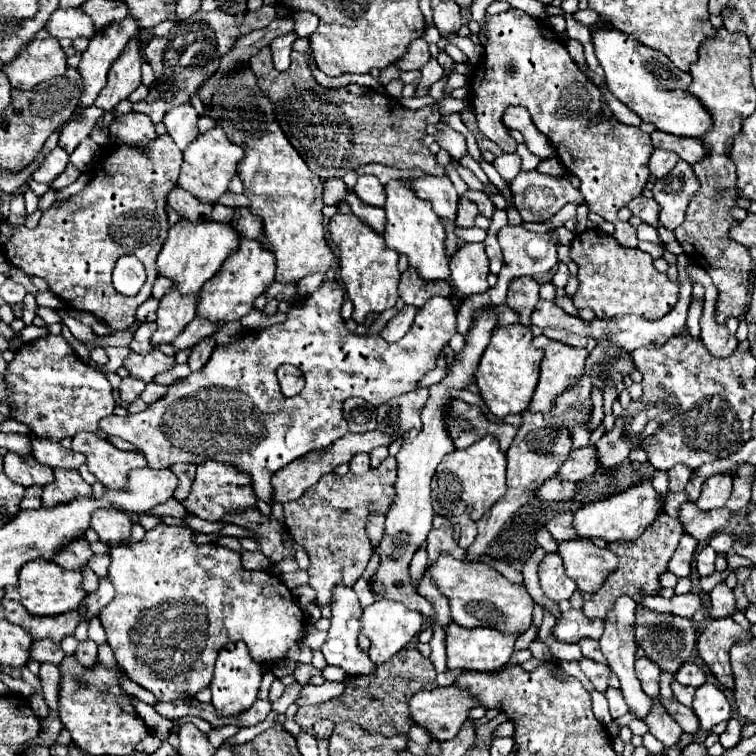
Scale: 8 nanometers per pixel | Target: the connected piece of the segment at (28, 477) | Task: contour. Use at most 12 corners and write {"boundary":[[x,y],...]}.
{"boundary":[[4,455],[4,473],[24,487],[48,485],[52,467],[32,455]]}

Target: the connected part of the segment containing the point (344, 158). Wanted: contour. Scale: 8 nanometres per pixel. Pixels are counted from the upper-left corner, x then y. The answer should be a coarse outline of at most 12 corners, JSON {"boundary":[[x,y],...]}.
{"boundary":[[296,51],[250,59],[320,179],[366,163],[446,175],[422,143],[434,105],[326,89]]}

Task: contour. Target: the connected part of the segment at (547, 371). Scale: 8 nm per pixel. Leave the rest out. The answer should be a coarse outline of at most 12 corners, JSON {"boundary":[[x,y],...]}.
{"boundary":[[534,337],[546,349],[528,411],[550,421],[556,395],[584,373],[588,351]]}

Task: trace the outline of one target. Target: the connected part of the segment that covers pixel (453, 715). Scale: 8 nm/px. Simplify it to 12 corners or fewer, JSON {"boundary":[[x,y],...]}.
{"boundary":[[460,687],[410,699],[410,719],[436,741],[456,737],[478,701]]}

